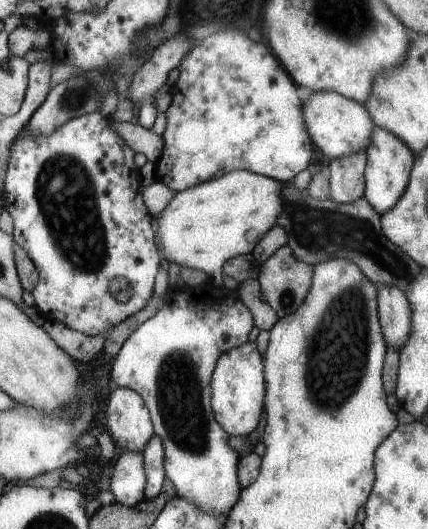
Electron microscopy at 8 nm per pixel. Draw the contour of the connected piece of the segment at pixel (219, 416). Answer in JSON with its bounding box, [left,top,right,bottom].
[212,342,266,437]

